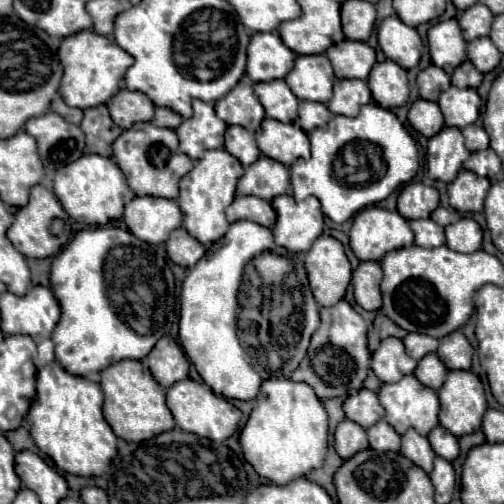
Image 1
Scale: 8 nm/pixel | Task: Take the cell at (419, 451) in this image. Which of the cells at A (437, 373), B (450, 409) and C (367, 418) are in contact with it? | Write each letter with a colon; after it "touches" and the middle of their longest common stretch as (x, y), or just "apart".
A: apart
B: apart
C: apart

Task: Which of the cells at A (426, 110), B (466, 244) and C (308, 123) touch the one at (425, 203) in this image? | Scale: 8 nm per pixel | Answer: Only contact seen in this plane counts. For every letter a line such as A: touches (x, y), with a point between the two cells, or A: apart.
A: apart
B: apart
C: apart

